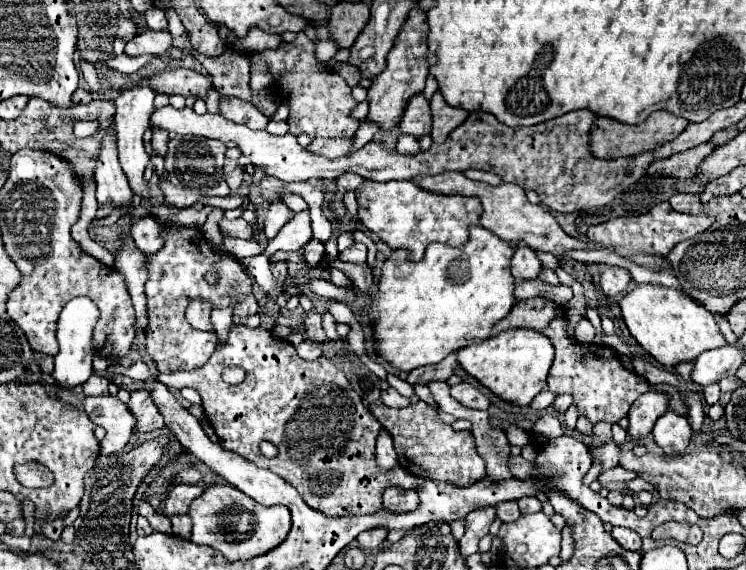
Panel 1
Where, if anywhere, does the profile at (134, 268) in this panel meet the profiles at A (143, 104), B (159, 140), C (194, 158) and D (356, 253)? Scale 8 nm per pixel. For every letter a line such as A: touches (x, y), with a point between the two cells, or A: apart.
A: apart
B: apart
C: apart
D: apart

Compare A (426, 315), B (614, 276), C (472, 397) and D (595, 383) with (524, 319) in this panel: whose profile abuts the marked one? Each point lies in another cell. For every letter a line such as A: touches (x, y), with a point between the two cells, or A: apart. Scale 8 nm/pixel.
A: touches (502, 318)
B: apart
C: apart
D: touches (551, 319)

